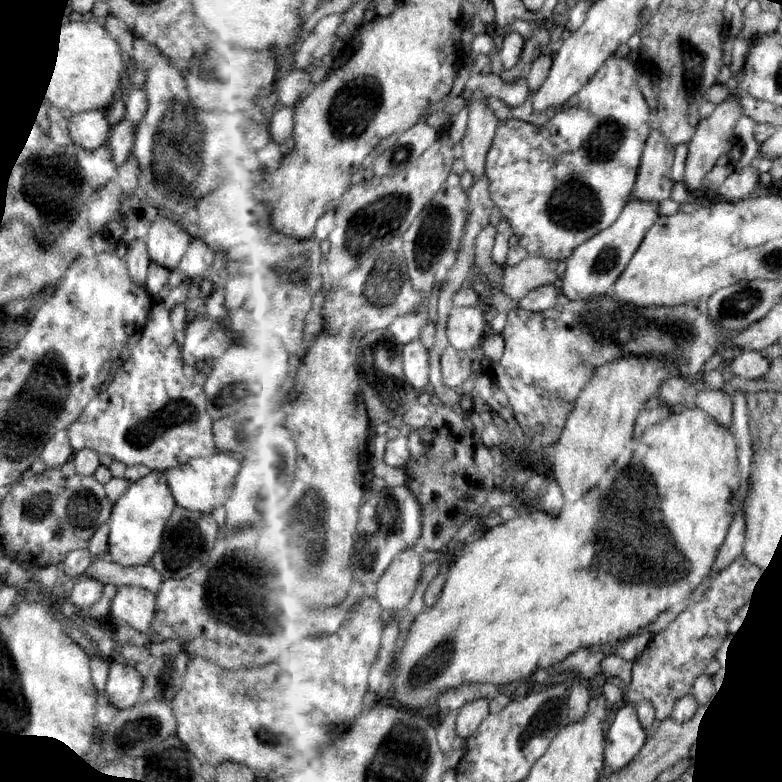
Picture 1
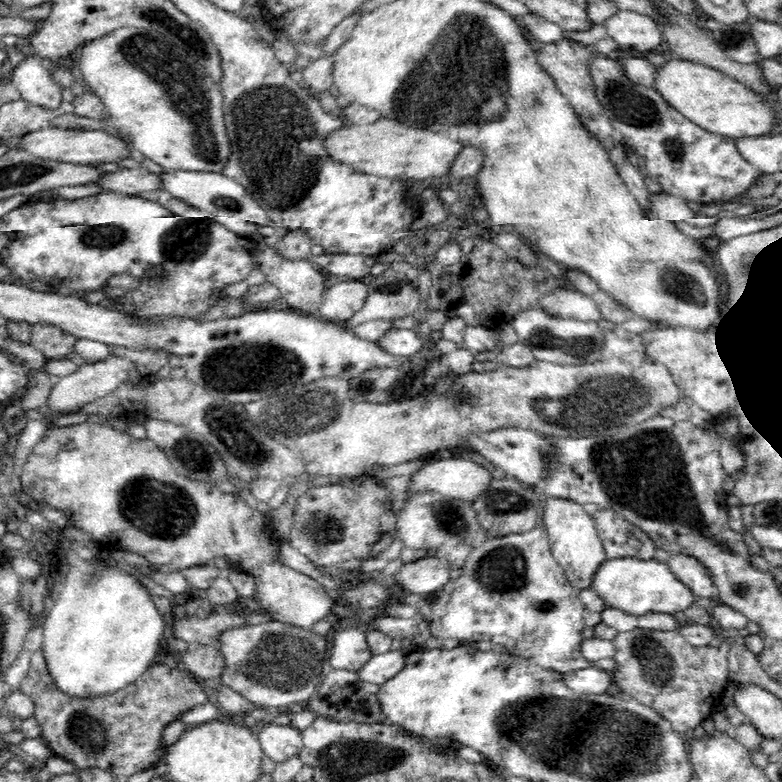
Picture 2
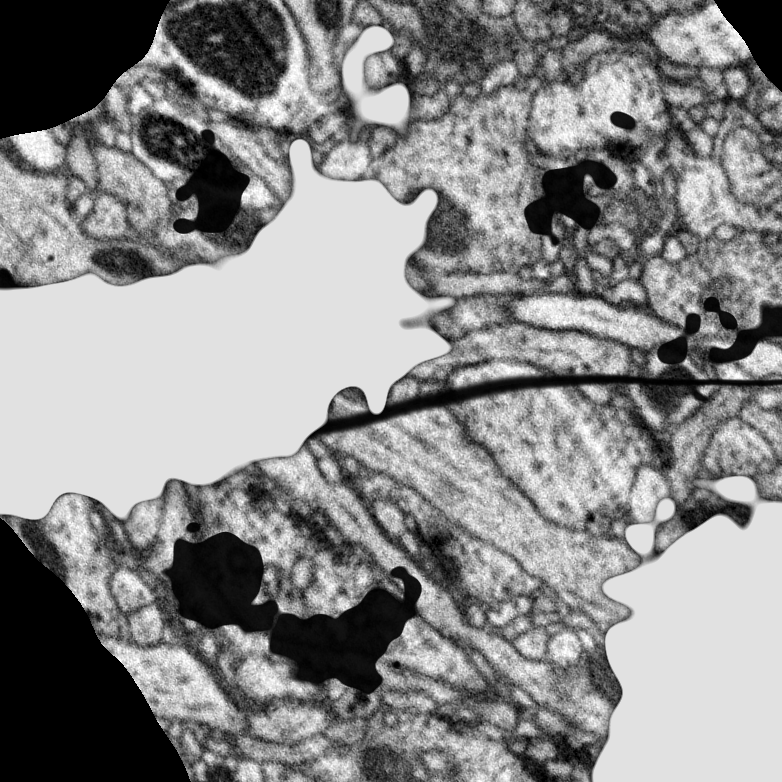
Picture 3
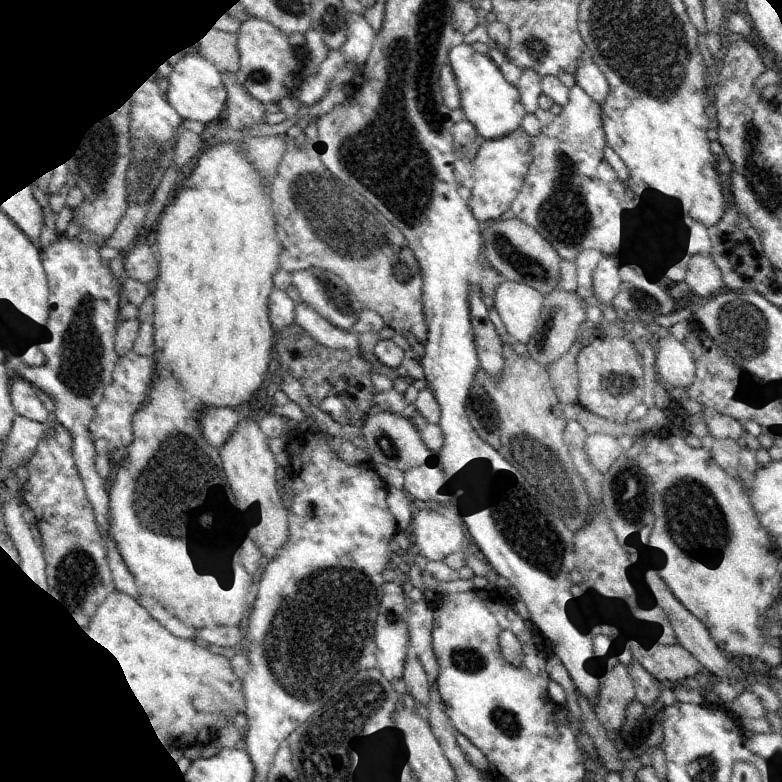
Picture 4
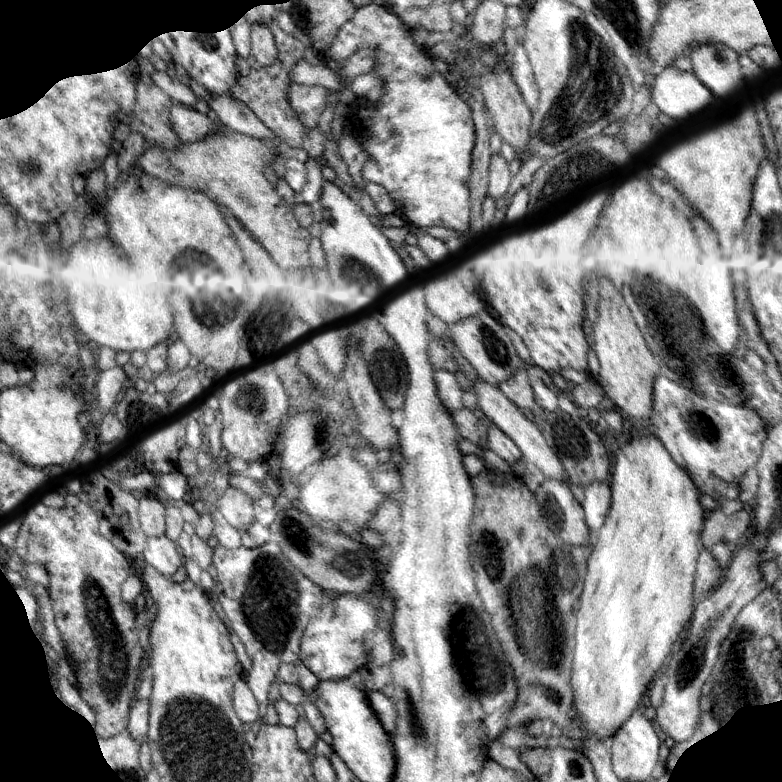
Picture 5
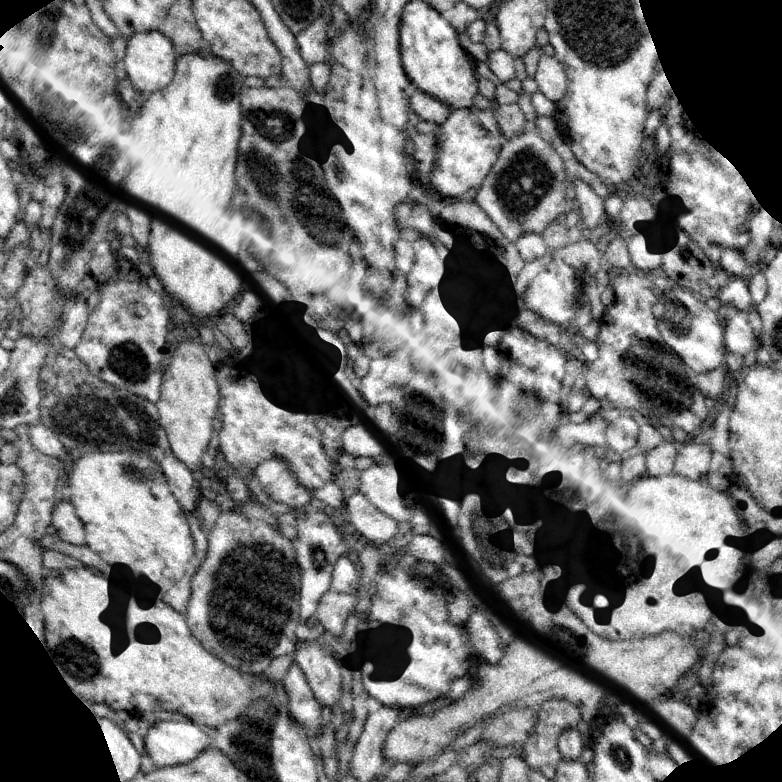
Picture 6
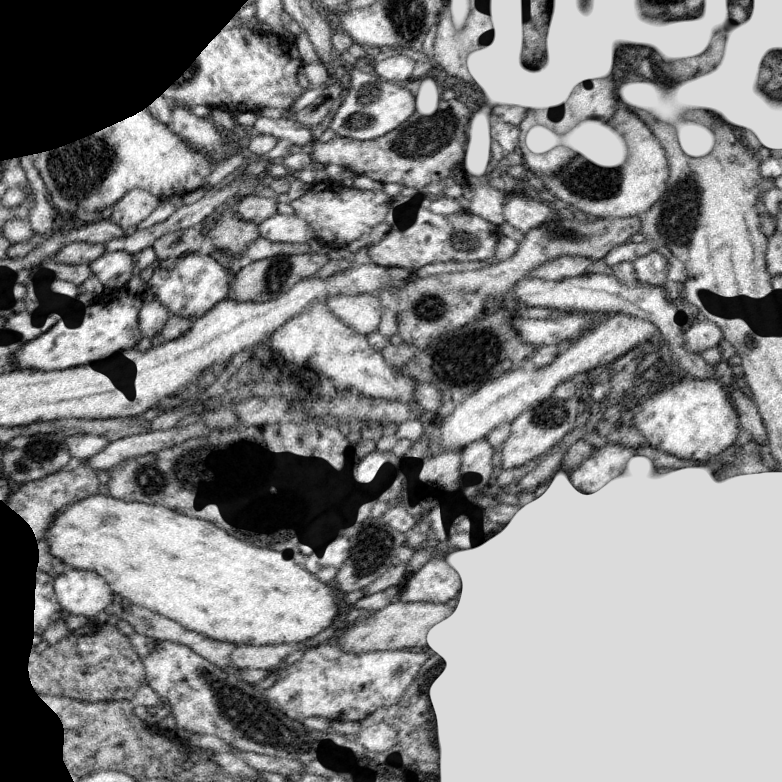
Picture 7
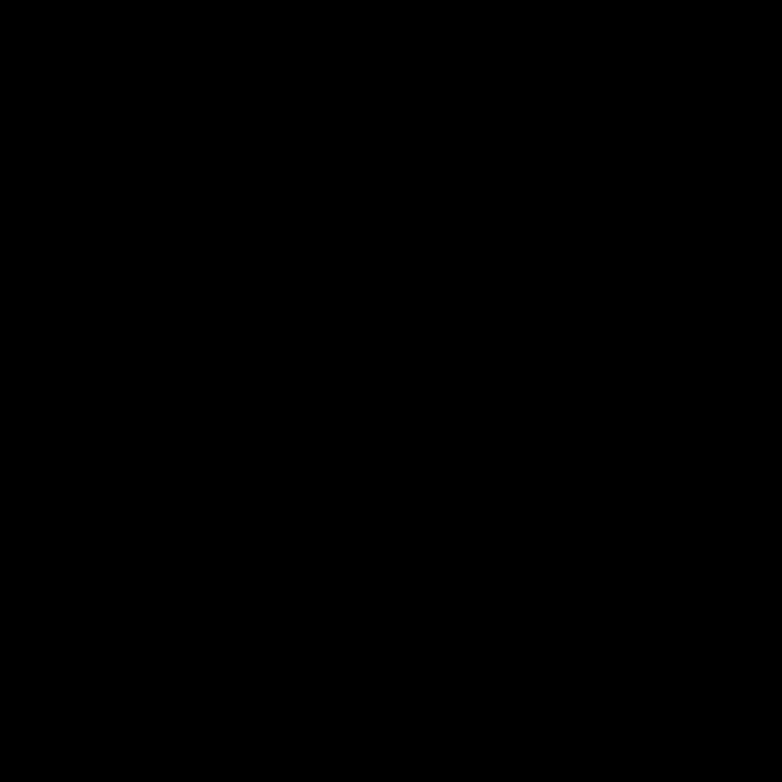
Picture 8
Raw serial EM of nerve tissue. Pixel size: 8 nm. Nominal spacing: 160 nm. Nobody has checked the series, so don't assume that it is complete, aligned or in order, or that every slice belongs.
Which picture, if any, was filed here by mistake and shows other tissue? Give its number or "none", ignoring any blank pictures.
3

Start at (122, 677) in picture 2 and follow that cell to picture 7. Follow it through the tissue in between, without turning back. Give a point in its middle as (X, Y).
(575, 100)

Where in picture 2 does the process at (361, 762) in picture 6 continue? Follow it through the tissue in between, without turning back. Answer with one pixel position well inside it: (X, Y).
(36, 86)

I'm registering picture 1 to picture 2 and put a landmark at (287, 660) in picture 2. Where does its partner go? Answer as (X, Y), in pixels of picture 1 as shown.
(173, 185)

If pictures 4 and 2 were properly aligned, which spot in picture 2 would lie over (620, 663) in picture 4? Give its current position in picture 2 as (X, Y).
(83, 357)

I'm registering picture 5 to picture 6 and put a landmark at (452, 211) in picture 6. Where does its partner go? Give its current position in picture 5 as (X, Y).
(342, 589)

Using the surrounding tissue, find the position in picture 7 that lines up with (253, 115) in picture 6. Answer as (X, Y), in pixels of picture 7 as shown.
(144, 501)

